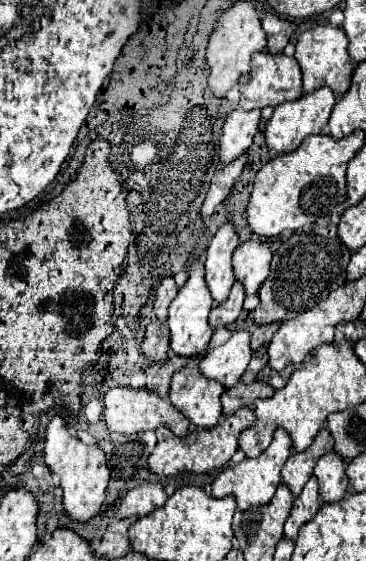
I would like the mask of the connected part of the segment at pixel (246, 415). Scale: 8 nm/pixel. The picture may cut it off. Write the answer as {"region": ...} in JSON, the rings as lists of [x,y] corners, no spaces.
{"region":[[[245,407],[245,409],[239,409],[231,417],[221,417],[219,423],[211,431],[193,431],[187,439],[175,439],[175,435],[171,435],[171,431],[167,431],[167,427],[159,427],[157,445],[155,445],[153,453],[149,455],[149,471],[155,473],[157,477],[175,477],[185,471],[197,473],[197,475],[221,471],[223,467],[227,467],[233,453],[237,451],[237,439],[241,435],[241,431],[245,431],[253,425],[255,425],[255,415],[251,409]]]}

